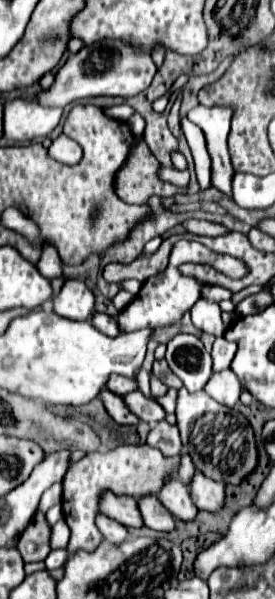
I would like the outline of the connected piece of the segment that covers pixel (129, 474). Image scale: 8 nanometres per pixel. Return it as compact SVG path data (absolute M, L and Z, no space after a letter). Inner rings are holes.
M148 444L140 446L118 446L110 452L90 452L82 460L72 462L68 472L64 474L64 492L62 492L62 512L72 530L68 552L78 550L96 550L102 542L102 534L94 524L98 510L98 494L102 490L112 490L114 494L128 494L128 496L142 496L142 494L158 494L164 478L170 476L172 468L180 464L180 456L164 458L160 450L150 448Z

